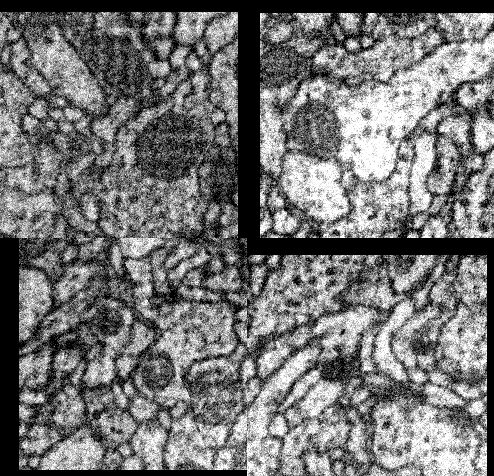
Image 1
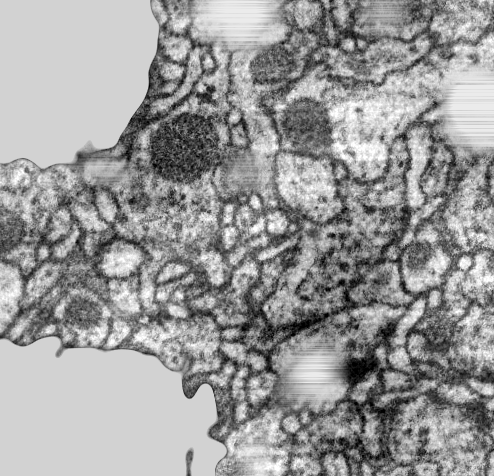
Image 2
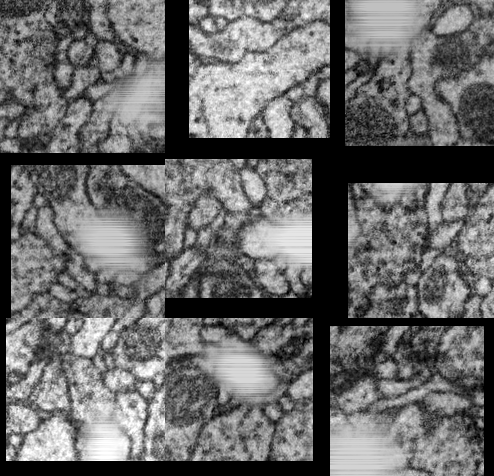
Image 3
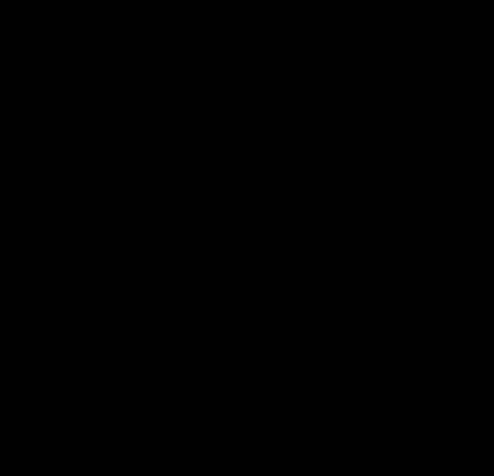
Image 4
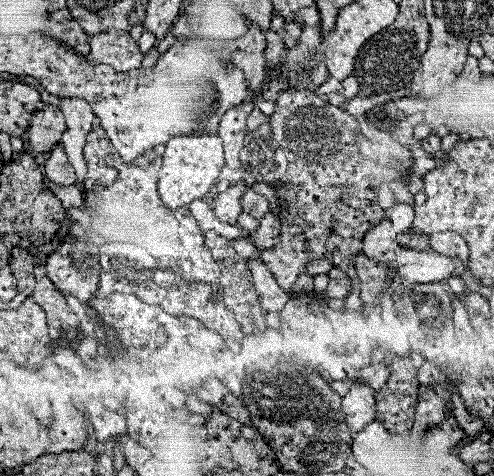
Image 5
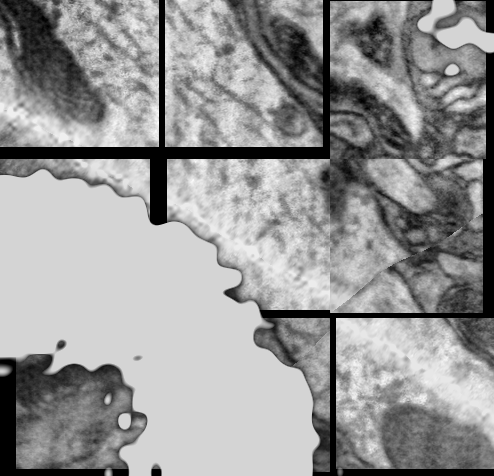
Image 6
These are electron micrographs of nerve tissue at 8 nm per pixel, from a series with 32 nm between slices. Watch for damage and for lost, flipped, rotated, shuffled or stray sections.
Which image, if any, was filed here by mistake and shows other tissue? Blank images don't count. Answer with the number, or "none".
6

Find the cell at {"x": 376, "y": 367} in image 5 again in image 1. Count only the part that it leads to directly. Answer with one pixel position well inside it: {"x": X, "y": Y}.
{"x": 143, "y": 411}

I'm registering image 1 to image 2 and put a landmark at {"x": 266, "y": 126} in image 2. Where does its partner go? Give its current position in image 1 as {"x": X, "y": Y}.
{"x": 272, "y": 126}

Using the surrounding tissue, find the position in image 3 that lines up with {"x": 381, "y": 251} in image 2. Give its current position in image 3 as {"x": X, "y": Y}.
{"x": 400, "y": 275}

